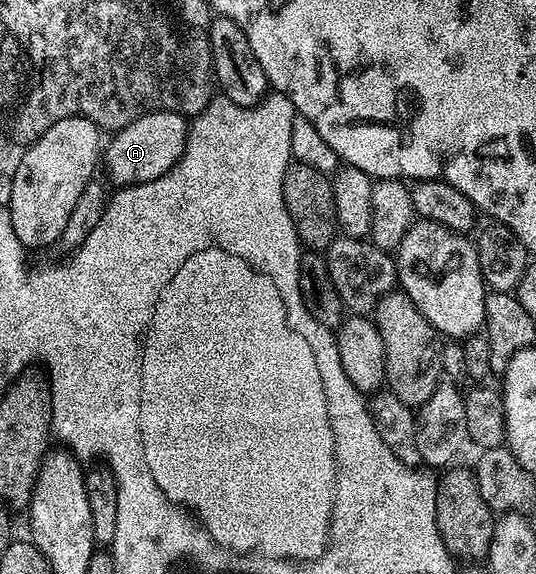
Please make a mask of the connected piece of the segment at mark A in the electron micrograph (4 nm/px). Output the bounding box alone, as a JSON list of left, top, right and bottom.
[105,111,189,189]

